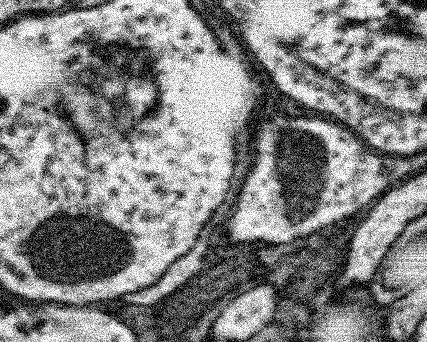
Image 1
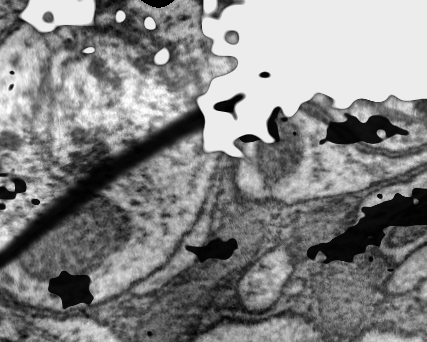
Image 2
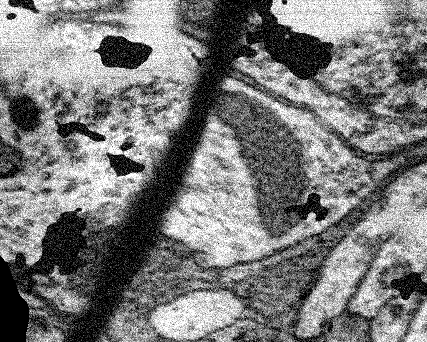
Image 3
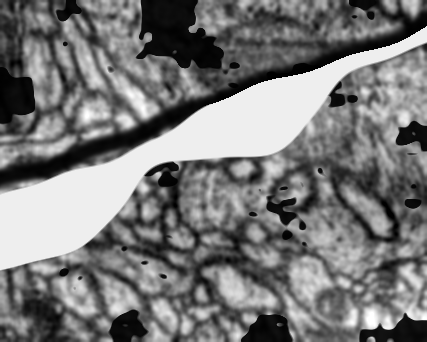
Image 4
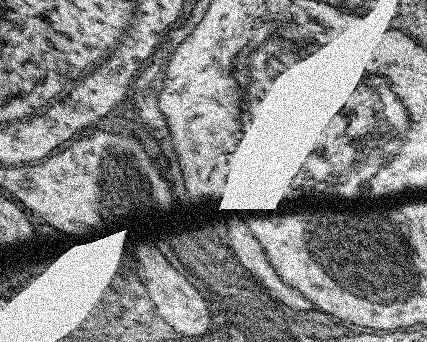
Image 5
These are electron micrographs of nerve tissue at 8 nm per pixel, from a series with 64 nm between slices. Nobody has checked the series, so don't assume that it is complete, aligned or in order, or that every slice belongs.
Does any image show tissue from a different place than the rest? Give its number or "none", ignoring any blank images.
4

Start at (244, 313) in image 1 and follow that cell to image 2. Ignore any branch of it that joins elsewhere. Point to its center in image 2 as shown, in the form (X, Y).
(261, 286)

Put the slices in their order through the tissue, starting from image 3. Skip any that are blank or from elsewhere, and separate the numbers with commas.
3, 1, 5, 2

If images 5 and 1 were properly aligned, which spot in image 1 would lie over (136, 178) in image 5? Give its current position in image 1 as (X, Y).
(294, 147)

